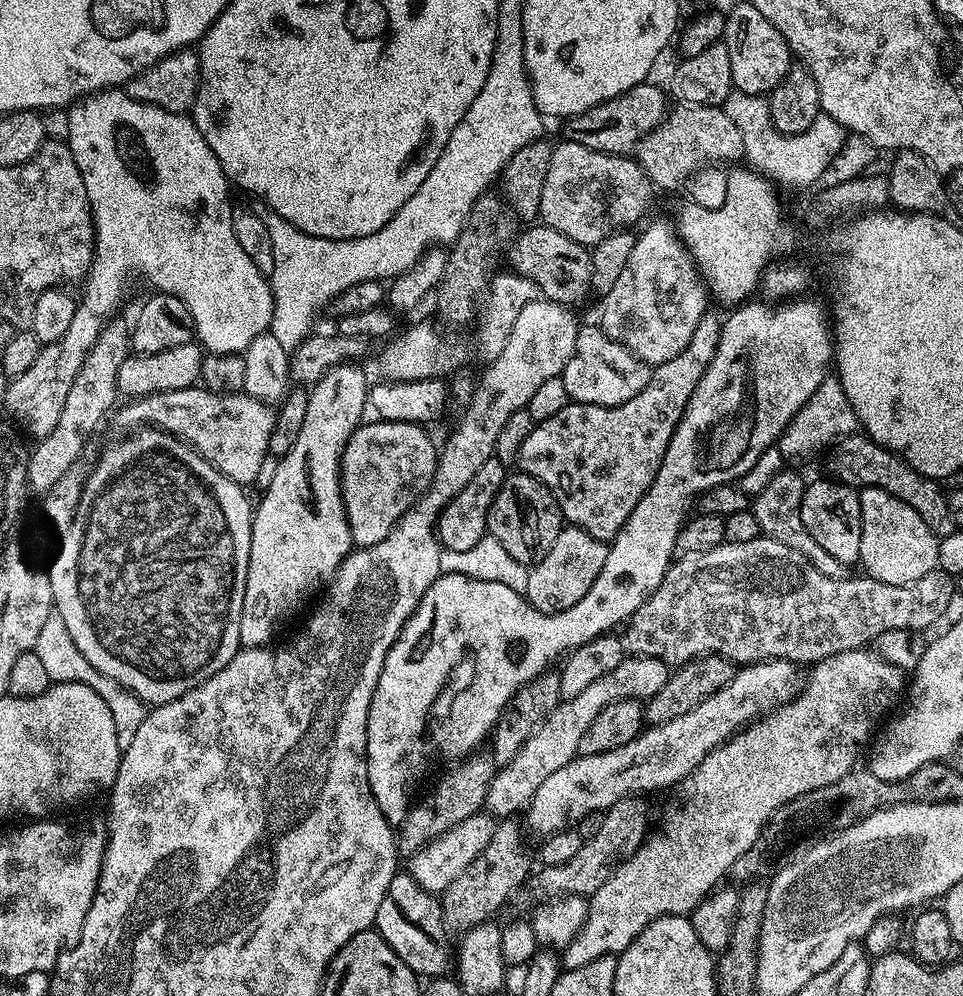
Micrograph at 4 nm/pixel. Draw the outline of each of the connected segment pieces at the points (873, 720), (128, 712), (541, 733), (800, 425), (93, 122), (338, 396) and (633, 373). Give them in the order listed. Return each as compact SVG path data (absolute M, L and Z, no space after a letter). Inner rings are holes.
M864 648L820 660L811 665L809 672L812 673L809 676L807 673L795 696L719 744L682 781L678 788L680 809L653 836L651 833L635 852L625 855L612 876L592 893L584 925L562 950L565 969L586 966L586 962L594 962L594 958L624 952L626 946L630 946L630 942L634 942L634 938L638 938L638 934L660 916L688 916L692 913L723 881L720 879L731 873L734 862L754 846L766 822L782 805L822 786L830 786L830 782L838 782L838 778L857 767L860 751L862 756L878 725L889 715L888 707L899 696L901 699L906 688L905 673L898 666Z
M59 614L48 616L38 633L38 642L34 650L38 654L38 659L42 661L42 667L45 668L49 681L57 684L78 682L90 686L90 690L97 692L102 702L110 706L110 714L114 718L114 726L121 745L128 744L130 738L134 738L134 730L142 726L146 715L145 701L141 700L137 693L125 690L113 677L102 674L99 668L94 667L92 661L86 659L84 653L78 650L75 636L71 636L68 632L68 621L62 619Z
M628 654L622 662L618 662L618 666L614 666L614 670L610 670L610 674L586 686L582 694L574 694L572 700L561 699L558 707L544 719L543 724L528 735L512 761L497 767L496 776L490 782L484 798L484 808L496 818L512 818L517 815L515 812L523 813L531 804L534 794L538 794L538 786L542 786L542 782L546 782L554 770L562 770L566 762L578 755L582 734L590 730L590 722L594 722L594 718L598 718L606 706L616 700L647 702L654 694L658 694L658 690L662 690L662 686L666 686L669 675L669 665L664 661L653 656Z
M829 378L810 394L806 406L794 414L794 418L786 426L786 430L780 435L778 447L780 457L785 465L800 466L807 460L812 460L820 451L831 449L842 438L857 435L860 428L860 419L856 417L854 406L850 406L850 398L846 398L846 390L842 390L839 379Z
M105 88L103 92L85 95L82 102L77 102L67 109L67 114L70 122L70 134L66 143L68 149L74 154L74 162L78 162L78 170L82 174L82 182L86 186L86 198L92 211L92 225L96 231L96 249L92 251L92 266L82 284L84 297L82 295L79 297L74 322L70 322L70 330L66 330L66 334L60 340L43 345L38 358L34 358L34 366L30 366L30 370L26 374L11 377L8 382L8 389L2 394L5 406L12 411L12 416L17 421L12 420L20 428L21 426L24 427L32 435L32 438L48 436L50 430L54 430L54 426L58 426L58 418L62 415L62 406L66 406L66 394L70 394L70 386L74 386L74 378L78 374L82 362L88 357L88 351L99 338L100 331L106 327L110 318L112 318L108 316L114 315L123 306L124 299L131 294L132 287L135 286L136 279L139 276L152 287L152 290L166 296L176 296L185 304L189 314L192 315L195 339L202 345L203 351L208 354L217 356L243 354L250 346L250 342L254 342L254 338L258 338L271 329L272 311L274 310L271 283L258 270L258 266L254 266L254 262L250 262L249 249L238 246L238 238L232 229L234 204L228 201L228 188L230 189L228 176L222 170L214 150L210 150L206 138L202 138L196 121L191 115L167 112L153 104L144 104L140 100L135 100L134 97L128 95L127 91L120 88Z
M356 362L334 366L308 392L306 418L298 430L298 442L290 446L290 454L279 457L274 480L262 492L254 508L250 558L244 574L242 618L238 621L238 640L245 648L267 645L283 620L288 620L316 591L330 583L340 563L353 551L353 532L348 525L344 499L340 493L340 459L344 457L346 442L365 419L364 408L369 407L370 379Z
M581 323L576 329L576 345L570 362L566 362L563 370L566 382L566 394L574 404L593 404L594 406L622 406L622 402L630 402L634 394L638 394L650 382L653 365L638 358L626 346L614 342L601 330L599 323Z

